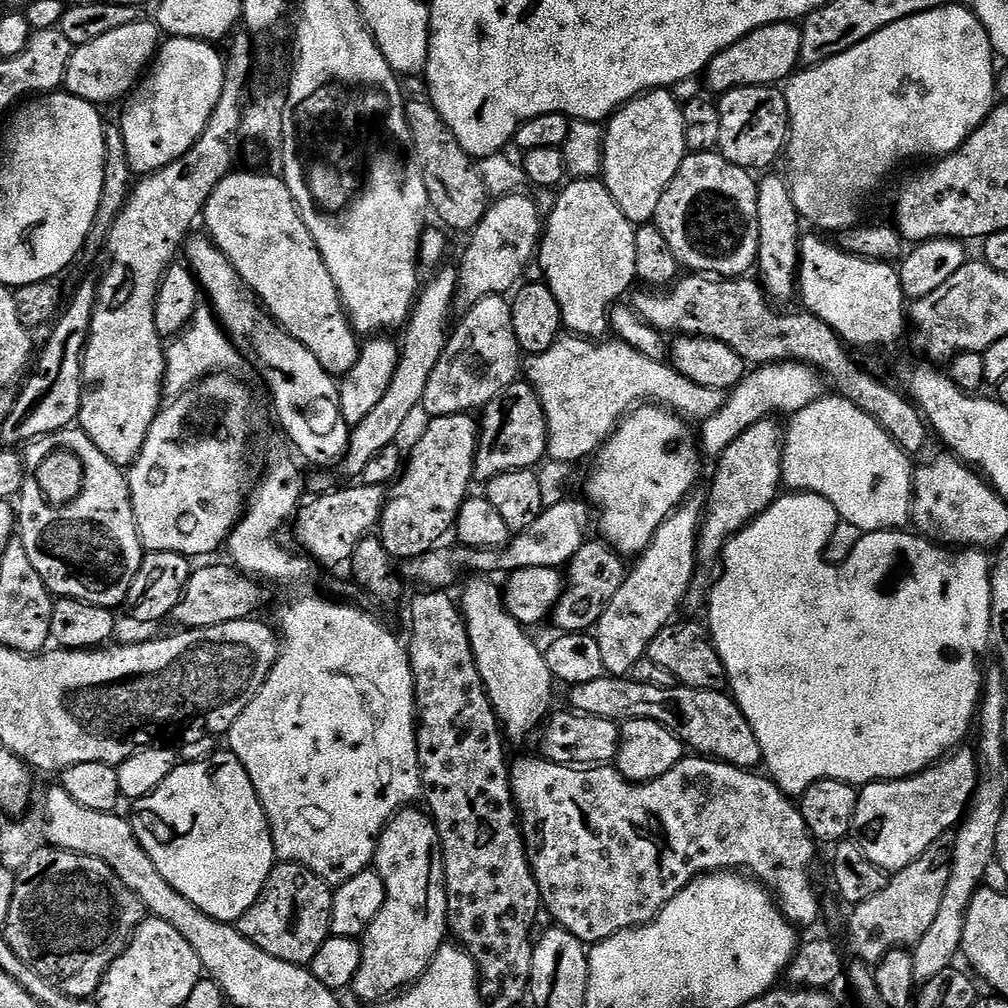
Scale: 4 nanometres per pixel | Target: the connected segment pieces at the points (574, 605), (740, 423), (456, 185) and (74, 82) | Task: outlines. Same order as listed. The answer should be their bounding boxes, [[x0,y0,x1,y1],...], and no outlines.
[[550,542,626,633],[699,360,826,458],[404,99,490,233],[62,18,162,106]]

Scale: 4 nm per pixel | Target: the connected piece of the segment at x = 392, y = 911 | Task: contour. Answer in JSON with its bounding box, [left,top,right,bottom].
[350,806,449,1002]

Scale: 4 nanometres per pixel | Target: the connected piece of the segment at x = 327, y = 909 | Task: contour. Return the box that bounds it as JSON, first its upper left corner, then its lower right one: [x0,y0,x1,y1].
[238,863,333,965]

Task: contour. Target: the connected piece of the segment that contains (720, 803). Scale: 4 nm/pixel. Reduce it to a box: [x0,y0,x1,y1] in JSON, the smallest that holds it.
[510,754,820,946]

